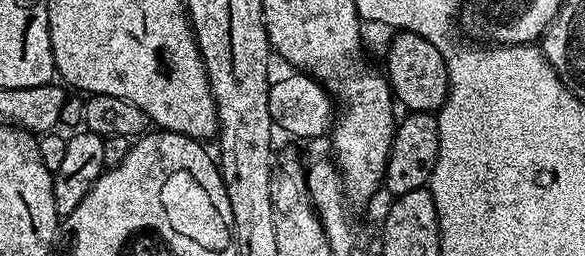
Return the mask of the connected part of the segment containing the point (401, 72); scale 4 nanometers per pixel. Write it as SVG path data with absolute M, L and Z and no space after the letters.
M398 30L390 40L390 49L386 52L384 75L390 81L390 90L395 101L410 112L437 113L445 102L450 89L450 75L446 69L446 58L437 46L428 42L415 32Z

